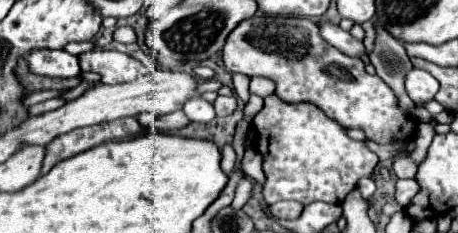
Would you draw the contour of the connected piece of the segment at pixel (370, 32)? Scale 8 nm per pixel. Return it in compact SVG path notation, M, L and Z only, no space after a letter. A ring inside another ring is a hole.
M372 20L363 23L362 27L365 31L365 38L363 40L363 43L366 47L366 53L367 55L369 55L372 49L374 48L374 43L376 40L376 29Z

